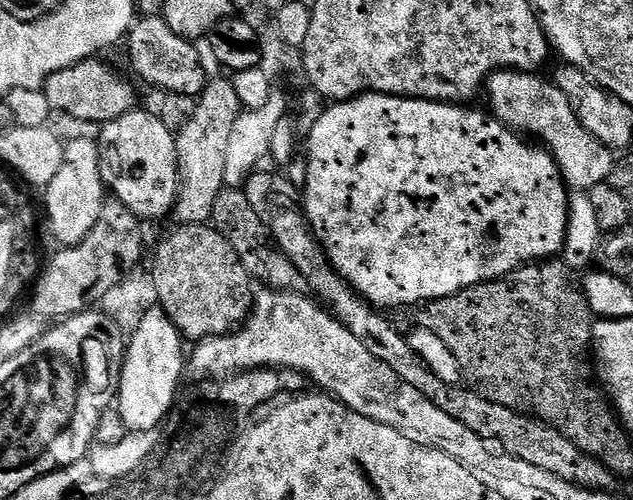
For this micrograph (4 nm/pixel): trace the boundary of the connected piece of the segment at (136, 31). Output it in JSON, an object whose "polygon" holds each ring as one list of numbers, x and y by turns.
{"polygon":[[141,16,128,31,127,45,128,61,132,64,133,71,146,84,153,85,156,89,165,89,166,92,177,93,180,97,196,99,210,80,202,69,202,62,193,42,182,39,182,35,174,35,163,16]]}

